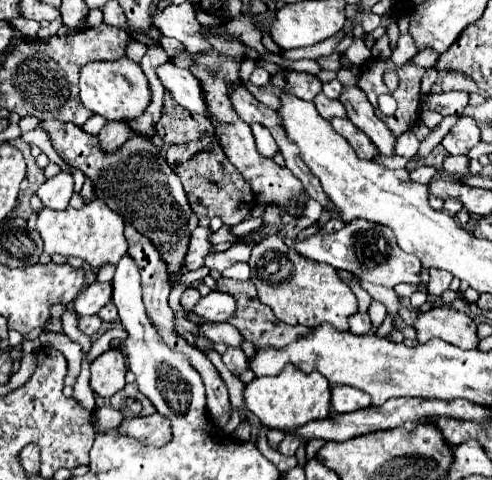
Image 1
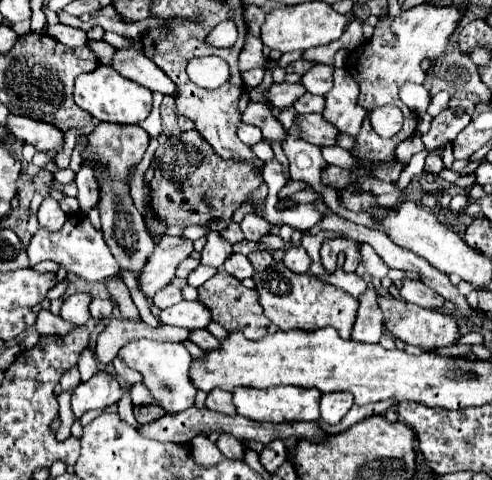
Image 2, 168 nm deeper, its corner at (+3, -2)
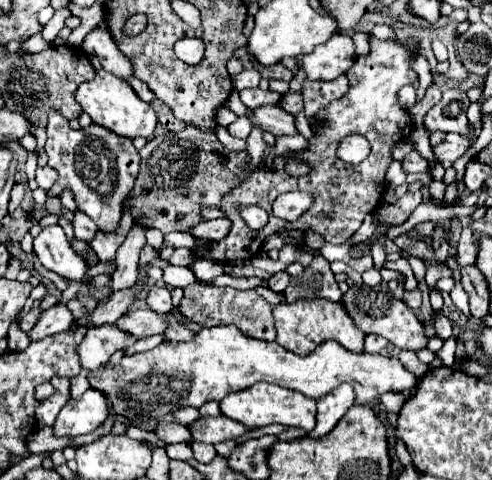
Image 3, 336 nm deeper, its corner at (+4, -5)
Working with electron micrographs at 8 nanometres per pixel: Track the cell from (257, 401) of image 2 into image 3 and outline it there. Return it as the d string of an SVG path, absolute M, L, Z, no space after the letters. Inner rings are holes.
M257 382L245 390L233 392L221 400L221 414L241 422L247 428L261 428L267 424L283 424L283 426L295 426L303 428L307 432L313 430L315 426L315 400L303 396L301 392L293 392L269 382Z

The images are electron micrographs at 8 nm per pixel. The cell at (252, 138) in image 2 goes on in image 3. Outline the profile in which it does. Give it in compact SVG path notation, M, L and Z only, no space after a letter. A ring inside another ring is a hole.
M241 116L241 118L237 118L233 124L229 124L227 130L229 130L231 136L245 140L245 138L249 136L249 132L251 132L251 122L249 122L245 116Z

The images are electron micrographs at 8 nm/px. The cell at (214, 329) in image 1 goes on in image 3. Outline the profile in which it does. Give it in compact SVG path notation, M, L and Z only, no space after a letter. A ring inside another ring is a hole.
M115 324L89 328L85 338L81 340L81 346L77 346L77 356L83 370L99 370L113 352L123 350L127 346L135 344L135 338L123 330L119 330Z

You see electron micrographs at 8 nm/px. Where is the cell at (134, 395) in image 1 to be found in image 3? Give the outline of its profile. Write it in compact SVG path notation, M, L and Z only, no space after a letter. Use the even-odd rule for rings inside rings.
M159 422L155 428L155 434L165 440L167 444L177 444L177 442L191 442L191 432L189 426L177 424L177 422Z

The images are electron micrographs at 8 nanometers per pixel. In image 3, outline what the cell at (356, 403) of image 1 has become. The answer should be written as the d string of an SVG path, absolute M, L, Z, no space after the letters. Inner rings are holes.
M337 386L337 390L329 392L325 398L317 400L317 424L309 432L311 438L321 438L329 434L335 424L345 416L345 412L355 404L355 394L351 386Z

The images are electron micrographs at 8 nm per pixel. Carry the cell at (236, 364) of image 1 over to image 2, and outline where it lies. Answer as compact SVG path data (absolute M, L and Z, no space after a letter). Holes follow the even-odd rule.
M198 329L198 331L194 331L192 335L190 335L190 341L194 341L198 347L202 347L206 353L208 351L216 351L218 347L220 347L220 341L212 335L212 333L208 333L208 331L204 331L204 329Z

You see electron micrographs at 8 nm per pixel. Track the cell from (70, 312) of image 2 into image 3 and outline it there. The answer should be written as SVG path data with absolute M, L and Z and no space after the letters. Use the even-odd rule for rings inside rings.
M55 304L49 310L43 310L41 312L41 316L37 318L37 322L35 322L33 330L29 332L29 336L31 336L31 340L41 340L45 336L51 336L51 334L59 334L59 332L69 330L71 322L73 322L73 316L67 310L67 306Z

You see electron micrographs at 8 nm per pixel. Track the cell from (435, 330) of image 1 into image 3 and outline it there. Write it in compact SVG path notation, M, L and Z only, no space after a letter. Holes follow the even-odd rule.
M387 282L377 284L375 288L371 286L361 286L361 284L351 284L349 290L343 294L341 304L345 308L345 312L353 318L355 326L359 330L363 330L365 334L377 334L387 338L391 344L395 344L401 350L421 350L427 344L427 338L423 334L423 324L421 320L415 316L415 312L401 300L397 300L393 296L393 292L387 288Z

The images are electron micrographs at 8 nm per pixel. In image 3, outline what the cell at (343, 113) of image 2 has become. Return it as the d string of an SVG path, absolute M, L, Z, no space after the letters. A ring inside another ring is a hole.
M339 76L329 82L305 78L301 84L301 96L303 96L303 108L309 122L317 122L315 114L327 104L331 104L333 100L339 100L341 96L345 96L347 90L349 90L347 76Z

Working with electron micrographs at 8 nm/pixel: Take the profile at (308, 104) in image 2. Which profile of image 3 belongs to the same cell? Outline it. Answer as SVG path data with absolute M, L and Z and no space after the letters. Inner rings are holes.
M287 92L281 96L281 102L277 104L281 108L285 108L289 114L297 114L299 110L303 110L303 100L301 100L301 94L299 92Z

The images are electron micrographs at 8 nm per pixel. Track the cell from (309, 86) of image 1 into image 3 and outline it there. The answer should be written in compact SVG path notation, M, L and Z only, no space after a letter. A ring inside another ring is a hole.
M253 88L253 90L241 90L239 98L247 108L257 108L257 106L263 106L263 104L277 104L281 94L271 92L271 90L265 92L261 88Z

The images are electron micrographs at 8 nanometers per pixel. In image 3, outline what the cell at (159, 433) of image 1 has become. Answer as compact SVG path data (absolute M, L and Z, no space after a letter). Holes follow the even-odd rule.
M203 416L189 428L191 428L191 436L195 442L209 442L209 444L233 440L233 438L249 432L249 428L241 426L239 422L231 422L229 418L223 418L223 416L217 416L217 418Z

